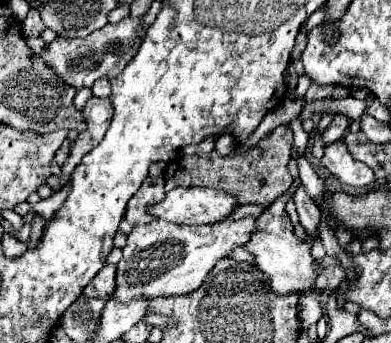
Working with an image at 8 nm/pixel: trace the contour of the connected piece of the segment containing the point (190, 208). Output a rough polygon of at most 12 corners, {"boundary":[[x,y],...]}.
{"boundary":[[174,188],[154,208],[174,224],[214,224],[238,208],[234,194]]}

